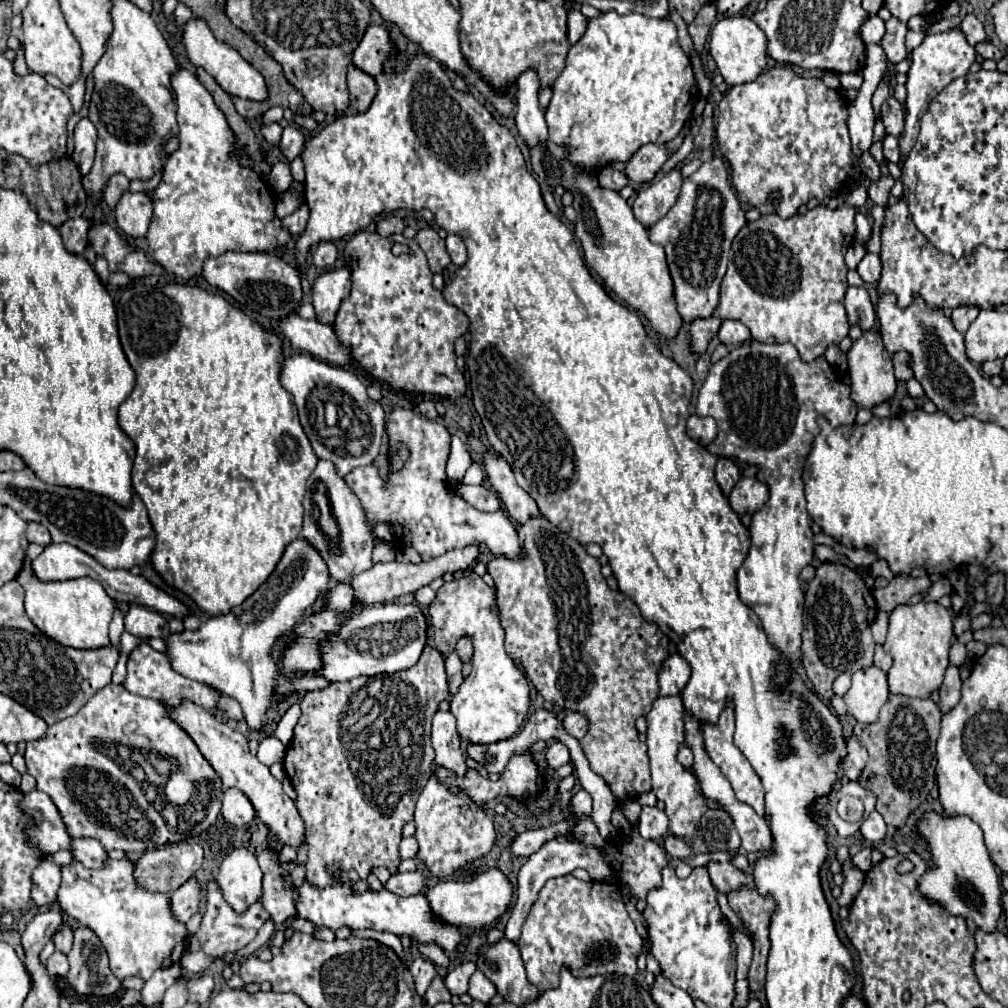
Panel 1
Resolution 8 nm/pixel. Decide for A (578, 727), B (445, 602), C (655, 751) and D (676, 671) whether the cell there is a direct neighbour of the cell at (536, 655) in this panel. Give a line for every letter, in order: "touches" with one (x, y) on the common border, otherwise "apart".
A: touches (585, 719)
B: touches (502, 627)
C: touches (648, 766)
D: touches (659, 672)

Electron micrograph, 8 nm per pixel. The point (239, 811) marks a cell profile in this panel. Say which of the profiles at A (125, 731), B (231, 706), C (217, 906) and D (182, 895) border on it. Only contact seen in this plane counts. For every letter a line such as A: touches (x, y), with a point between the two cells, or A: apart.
A: touches (221, 802)
B: apart
C: apart
D: apart

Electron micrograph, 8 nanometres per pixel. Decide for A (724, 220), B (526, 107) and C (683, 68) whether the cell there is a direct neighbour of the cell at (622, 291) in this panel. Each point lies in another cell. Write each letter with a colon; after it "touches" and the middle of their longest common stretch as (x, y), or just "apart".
A: touches (669, 273)
B: touches (538, 143)
C: touches (569, 160)

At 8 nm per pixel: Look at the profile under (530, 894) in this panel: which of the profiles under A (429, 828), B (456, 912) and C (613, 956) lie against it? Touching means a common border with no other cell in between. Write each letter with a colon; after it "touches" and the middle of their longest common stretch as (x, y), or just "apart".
A: apart
B: touches (512, 901)
C: touches (536, 899)

